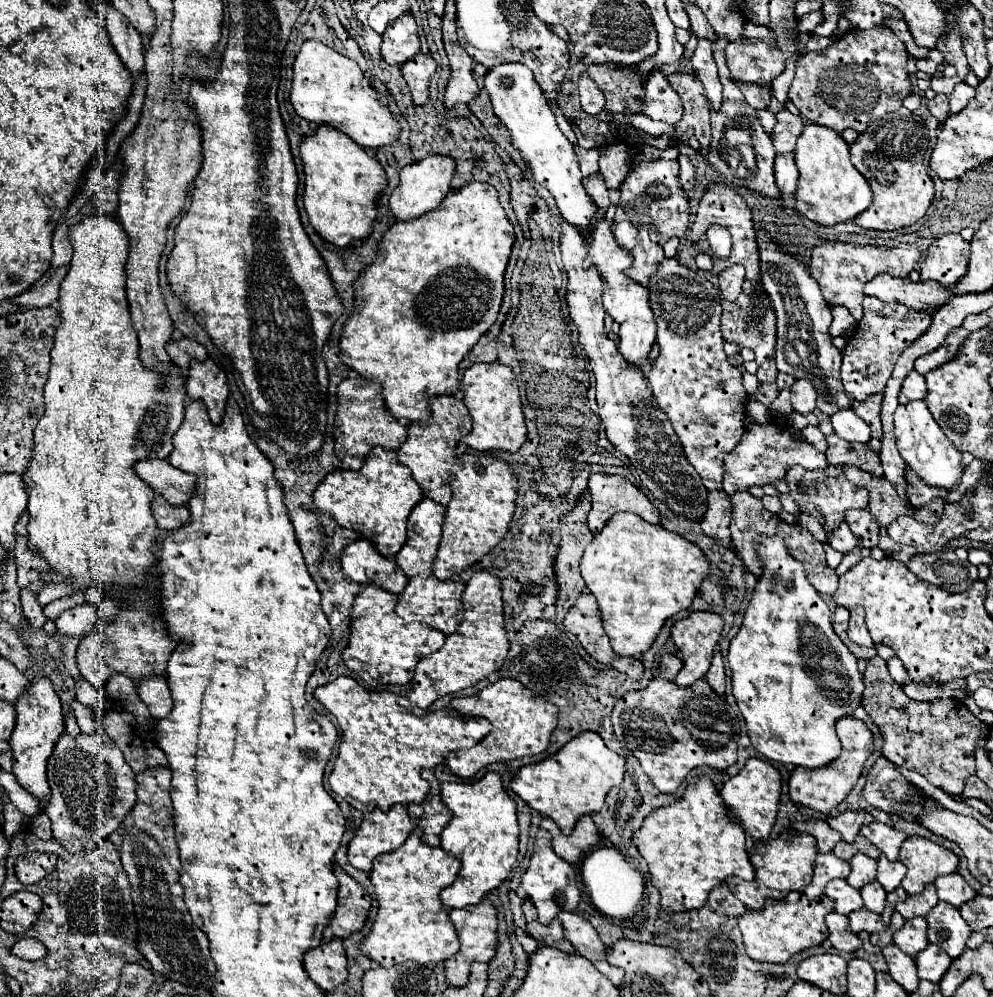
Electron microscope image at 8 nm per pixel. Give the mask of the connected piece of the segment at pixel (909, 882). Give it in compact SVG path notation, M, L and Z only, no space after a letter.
M907 837L899 851L899 861L907 867L901 887L909 895L921 893L923 887L933 883L939 875L955 873L959 865L959 859L953 851L925 837Z

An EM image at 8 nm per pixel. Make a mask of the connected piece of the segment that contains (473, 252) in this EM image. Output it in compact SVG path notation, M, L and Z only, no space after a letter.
M471 181L469 185L465 185L463 189L459 189L459 193L449 193L443 199L441 207L437 207L435 211L429 211L427 215L421 215L415 221L397 221L383 235L383 241L377 251L377 259L361 275L361 293L365 293L365 295L361 295L361 309L355 309L355 313L349 317L349 321L343 327L343 335L341 335L341 343L339 343L339 347L341 347L339 359L347 367L361 373L363 377L379 379L379 383L383 385L385 403L397 419L425 421L431 417L429 399L439 397L439 395L455 395L459 391L459 363L473 349L473 345L479 341L479 337L483 333L487 333L489 327L497 321L497 313L499 313L499 307L503 301L503 275L507 269L513 241L515 241L515 231L499 203L495 187L489 183L477 183L477 181Z

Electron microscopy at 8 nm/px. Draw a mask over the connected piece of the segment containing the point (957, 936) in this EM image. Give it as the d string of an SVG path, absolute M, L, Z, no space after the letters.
M939 901L925 919L929 923L929 943L939 945L951 959L957 959L965 949L967 937L971 935L971 929L963 921L959 909L947 905L945 901Z

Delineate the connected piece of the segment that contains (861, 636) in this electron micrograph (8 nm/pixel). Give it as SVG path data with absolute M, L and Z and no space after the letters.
M855 607L851 611L851 619L849 619L849 639L857 645L863 645L863 647L873 647L873 641L869 637L869 631L863 623L863 607Z

